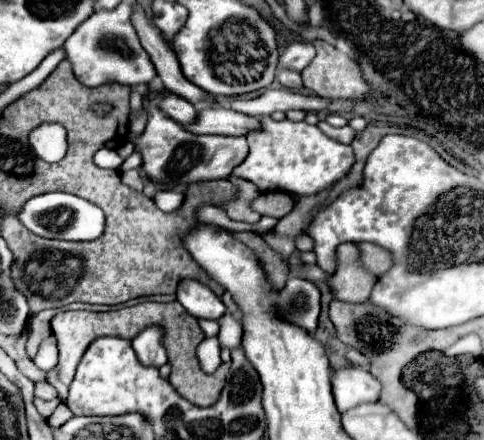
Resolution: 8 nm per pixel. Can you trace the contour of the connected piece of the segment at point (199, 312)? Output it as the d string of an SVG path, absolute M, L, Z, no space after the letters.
M191 278L181 280L177 286L177 300L193 318L219 320L227 310L221 298L209 286Z

